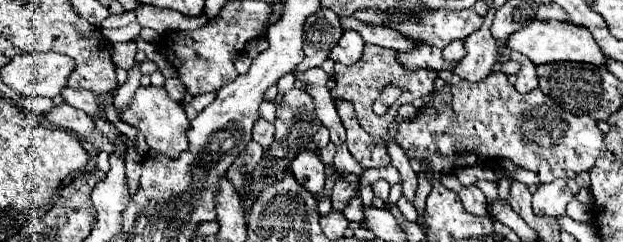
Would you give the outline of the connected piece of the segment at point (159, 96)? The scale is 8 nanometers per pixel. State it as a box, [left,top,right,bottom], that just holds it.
[120,87,190,157]

